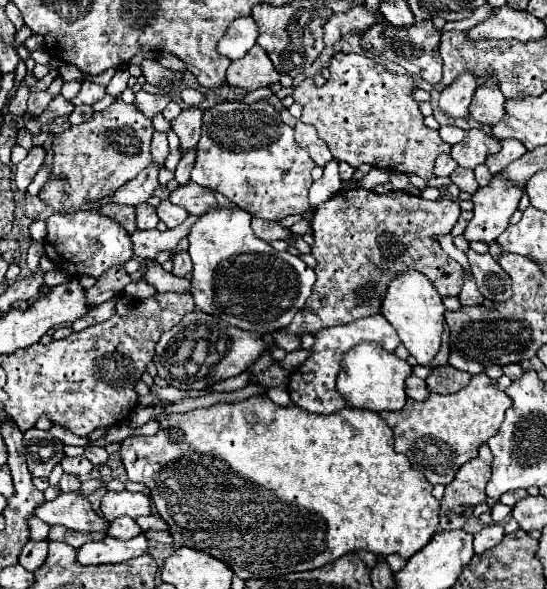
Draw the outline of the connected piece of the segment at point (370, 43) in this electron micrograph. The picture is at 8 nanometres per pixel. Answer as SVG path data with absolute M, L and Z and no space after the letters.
M422 21L406 29L396 29L388 23L374 23L362 33L360 45L366 53L378 55L384 61L394 61L400 67L404 67L410 75L418 75L428 83L440 83L442 79L442 61L440 61L440 31L434 27L434 23Z

